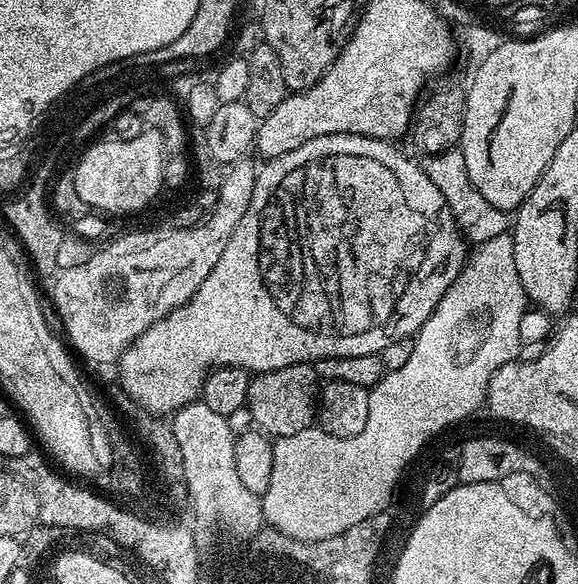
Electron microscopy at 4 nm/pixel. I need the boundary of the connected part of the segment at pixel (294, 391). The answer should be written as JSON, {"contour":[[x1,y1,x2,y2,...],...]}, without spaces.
{"contour":[[315,365,291,366,274,372,255,375,248,384,247,408,252,413,252,421,263,433,273,439,294,436,309,429,318,414,318,379]]}

